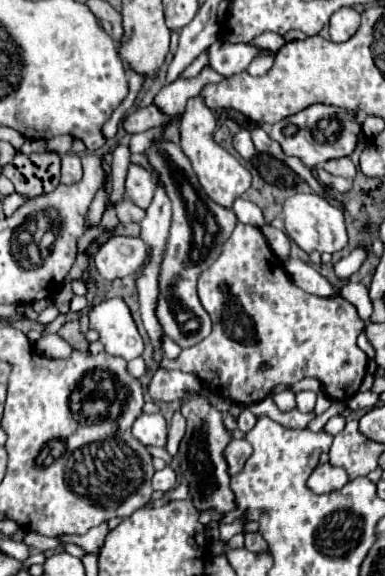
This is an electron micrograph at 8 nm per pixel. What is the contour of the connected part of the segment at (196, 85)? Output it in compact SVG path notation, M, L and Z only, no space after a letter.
M205 67L197 77L193 79L183 79L179 77L173 83L167 83L153 99L153 105L157 105L157 109L161 109L161 113L165 113L167 117L171 117L171 125L179 125L181 115L185 111L185 101L193 95L199 95L199 91L207 85L207 83L221 83L225 77L221 77L217 71L213 71L211 67Z

